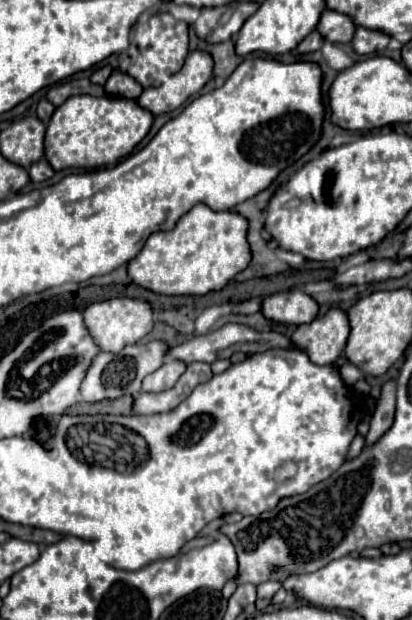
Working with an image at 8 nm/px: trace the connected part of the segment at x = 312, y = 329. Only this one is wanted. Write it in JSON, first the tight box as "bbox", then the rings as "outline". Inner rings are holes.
{"bbox":[293,308,349,364],"outline":[[[331,308],[325,316],[301,324],[293,334],[293,346],[313,358],[315,364],[333,364],[345,350],[349,338],[349,318],[341,308]]]}

